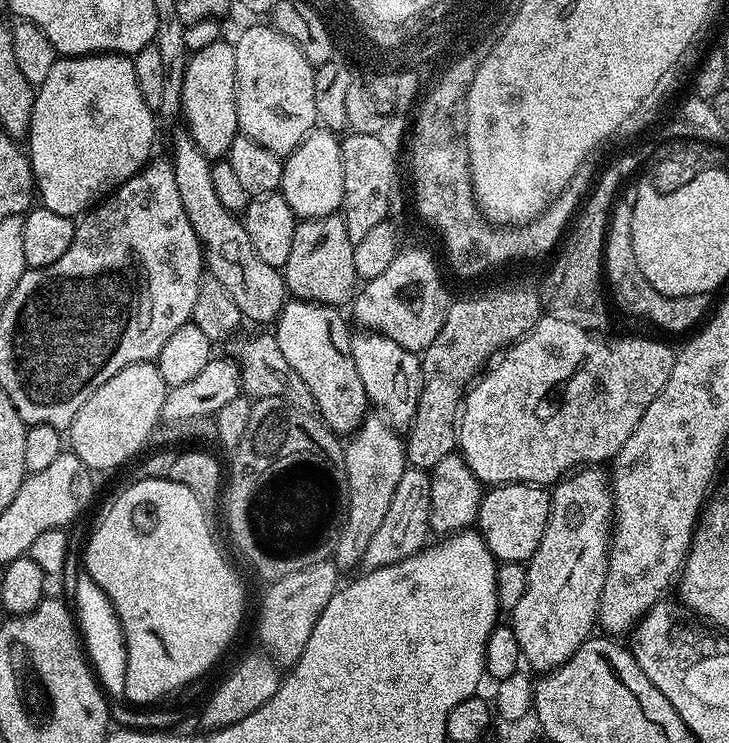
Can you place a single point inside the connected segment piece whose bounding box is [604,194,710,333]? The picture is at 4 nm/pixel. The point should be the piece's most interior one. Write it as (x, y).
(627, 284)

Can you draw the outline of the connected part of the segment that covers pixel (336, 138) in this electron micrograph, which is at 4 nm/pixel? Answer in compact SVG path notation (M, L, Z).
M313 130L284 160L279 195L290 202L300 220L313 220L341 211L344 202L341 137L331 130Z

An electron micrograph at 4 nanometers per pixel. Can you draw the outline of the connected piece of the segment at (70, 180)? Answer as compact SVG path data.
M97 54L95 56L65 56L58 58L54 66L50 66L50 74L46 74L46 82L36 88L36 101L30 118L30 126L26 137L26 151L32 162L32 175L36 178L36 192L38 200L43 207L54 210L54 214L79 217L87 213L97 202L103 201L109 194L115 193L121 184L126 183L135 173L139 172L145 164L149 163L153 155L152 143L156 140L157 117L150 106L146 106L146 98L142 98L142 90L138 90L138 78L134 78L134 66L131 59L119 54Z

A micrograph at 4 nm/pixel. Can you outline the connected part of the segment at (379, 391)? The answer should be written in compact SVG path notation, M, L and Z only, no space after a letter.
M367 330L357 331L353 335L352 357L354 366L358 366L358 378L362 378L369 405L383 413L388 423L397 430L411 424L422 390L421 357L398 346L398 342L386 338L381 332Z

